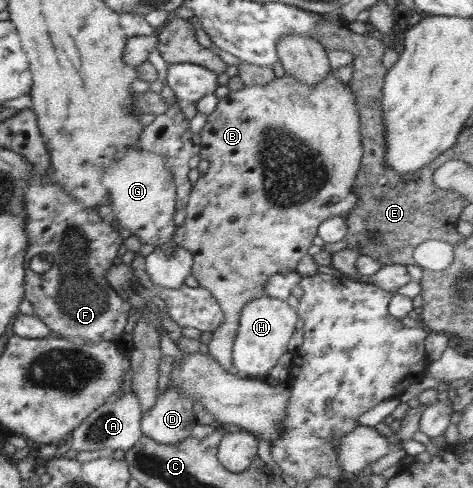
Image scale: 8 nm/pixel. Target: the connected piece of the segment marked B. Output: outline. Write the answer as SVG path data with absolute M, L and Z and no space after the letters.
M333 71L318 84L306 86L298 82L294 76L285 74L283 77L275 77L268 84L258 86L244 86L240 90L232 90L227 96L220 98L216 108L207 116L203 129L199 132L202 142L199 156L210 163L208 172L200 176L194 184L192 193L187 205L187 218L184 225L177 226L176 233L172 238L179 246L192 253L193 262L191 274L196 278L200 287L212 293L217 304L224 314L224 322L214 332L208 344L209 353L230 373L235 372L232 360L234 340L238 330L238 320L242 310L248 302L264 297L264 284L268 282L270 276L274 274L284 274L286 272L296 273L296 266L302 256L308 254L308 250L313 246L312 242L316 238L318 228L324 220L330 217L349 218L349 215L357 208L361 198L354 192L354 186L359 176L361 161L363 157L362 141L360 136L359 114L355 105L354 94L346 84L342 84Z

